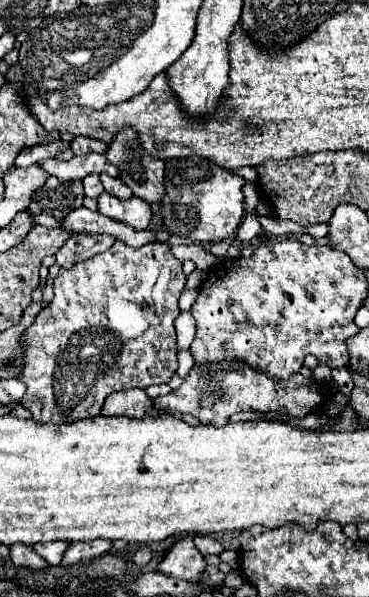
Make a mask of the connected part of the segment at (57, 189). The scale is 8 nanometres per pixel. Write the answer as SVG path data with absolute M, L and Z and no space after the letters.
M49 177L43 189L35 193L29 213L47 213L57 219L67 217L73 209L83 207L83 183L81 181L59 181L57 177Z

